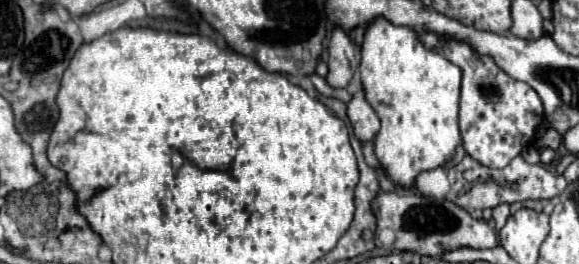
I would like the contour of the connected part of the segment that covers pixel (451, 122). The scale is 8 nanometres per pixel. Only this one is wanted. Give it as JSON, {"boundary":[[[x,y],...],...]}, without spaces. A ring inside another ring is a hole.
{"boundary":[[[377,16],[365,30],[361,64],[357,64],[349,32],[335,26],[327,46],[327,64],[327,82],[335,88],[347,88],[359,66],[365,98],[381,120],[381,130],[373,140],[375,154],[393,184],[403,188],[413,186],[419,172],[443,166],[461,144],[457,124],[461,70],[441,54],[425,48],[413,28],[395,26]]]}

